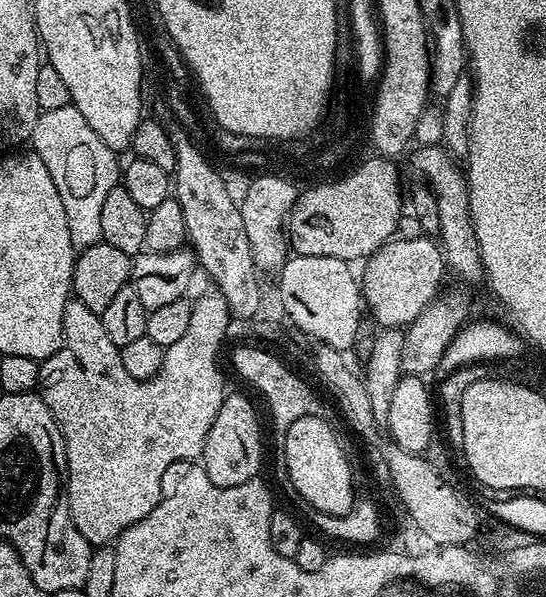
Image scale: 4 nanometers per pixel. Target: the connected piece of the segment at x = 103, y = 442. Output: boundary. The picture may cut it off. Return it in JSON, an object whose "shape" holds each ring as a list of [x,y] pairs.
{"shape":[[[217,289],[210,290],[206,295],[201,295],[198,299],[195,299],[193,312],[191,313],[191,325],[187,325],[187,333],[183,333],[183,338],[175,341],[175,345],[164,348],[161,357],[161,367],[152,379],[136,379],[131,377],[131,373],[127,373],[127,369],[123,369],[121,348],[117,347],[111,337],[108,336],[107,329],[104,328],[104,323],[98,312],[87,309],[87,305],[83,305],[83,301],[79,301],[76,297],[70,298],[68,305],[63,309],[63,337],[65,341],[50,359],[41,363],[39,394],[41,400],[47,405],[47,409],[51,409],[51,413],[55,417],[57,427],[61,431],[61,436],[65,442],[67,494],[69,496],[69,512],[73,518],[73,524],[75,529],[79,529],[79,533],[83,533],[83,537],[91,545],[112,544],[117,536],[123,533],[123,529],[135,525],[135,521],[143,521],[143,517],[147,517],[147,513],[151,513],[151,509],[155,509],[155,505],[160,501],[163,494],[163,473],[167,473],[167,469],[172,463],[178,463],[180,459],[200,460],[205,438],[215,421],[215,413],[219,413],[219,409],[223,405],[227,394],[225,375],[221,372],[220,359],[221,342],[224,341],[225,334],[229,331],[231,316],[228,303],[220,291]]]}

